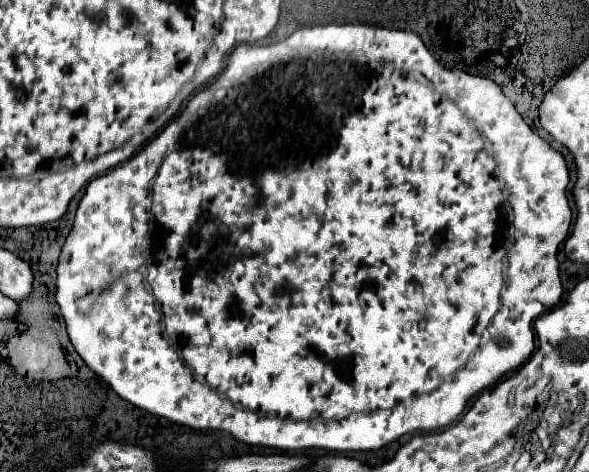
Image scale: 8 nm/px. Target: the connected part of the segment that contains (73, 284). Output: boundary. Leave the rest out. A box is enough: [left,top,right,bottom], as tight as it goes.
[56,23,572,452]

